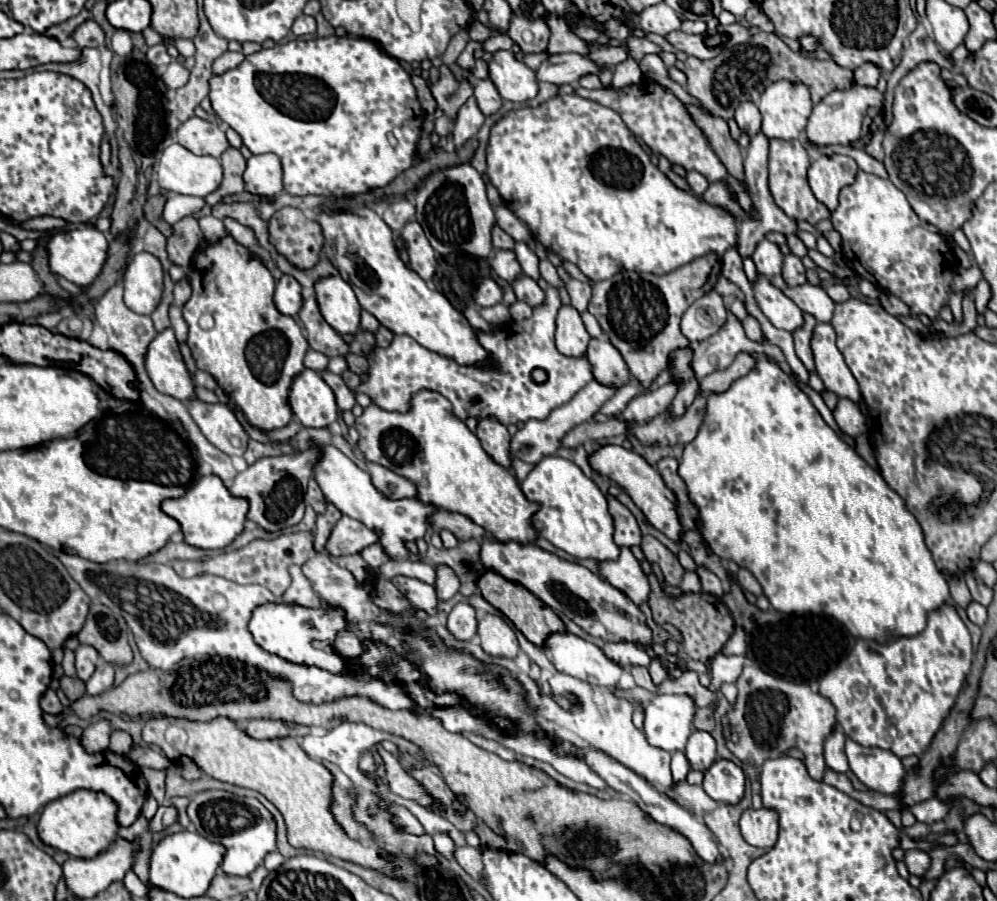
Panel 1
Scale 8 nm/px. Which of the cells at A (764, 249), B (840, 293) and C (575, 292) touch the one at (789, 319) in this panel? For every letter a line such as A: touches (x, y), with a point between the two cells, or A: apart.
A: touches (763, 274)
B: apart
C: apart

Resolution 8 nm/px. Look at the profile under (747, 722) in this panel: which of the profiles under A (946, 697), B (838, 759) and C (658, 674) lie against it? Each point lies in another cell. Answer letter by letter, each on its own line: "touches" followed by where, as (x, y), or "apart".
A: touches (830, 702)
B: touches (823, 744)
C: apart

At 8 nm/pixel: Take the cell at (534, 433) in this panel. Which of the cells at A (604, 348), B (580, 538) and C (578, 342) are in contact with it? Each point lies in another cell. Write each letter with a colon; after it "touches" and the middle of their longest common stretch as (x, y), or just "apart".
A: touches (604, 383)
B: touches (544, 457)
C: apart

